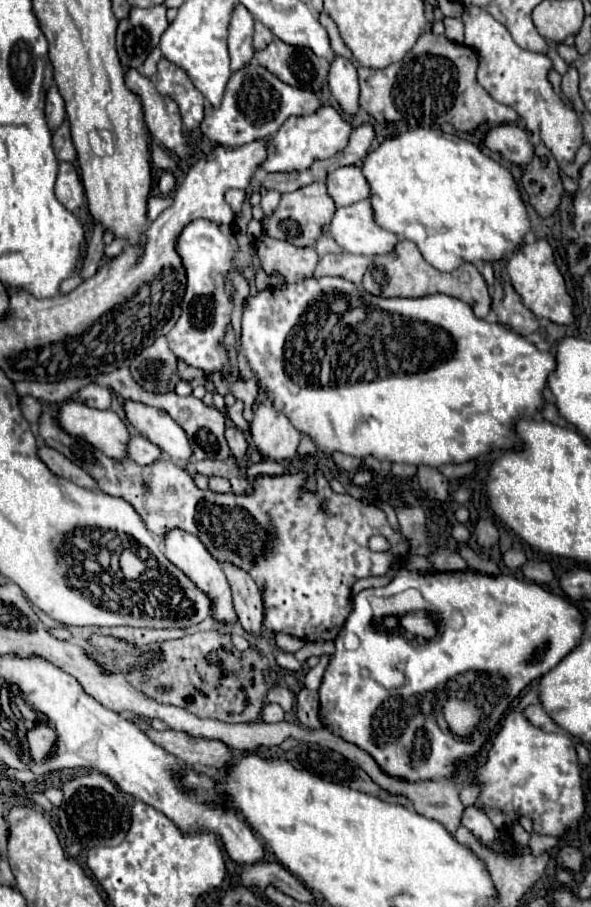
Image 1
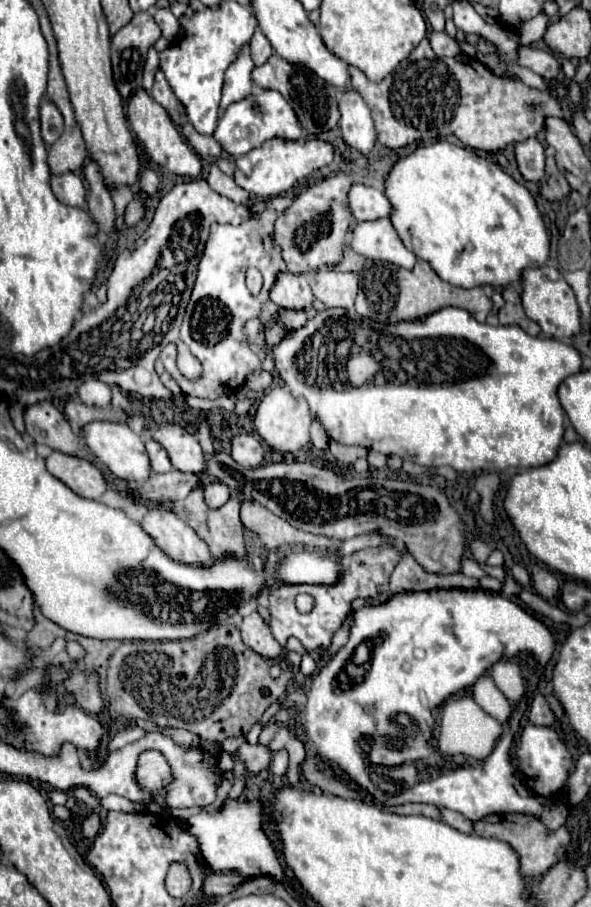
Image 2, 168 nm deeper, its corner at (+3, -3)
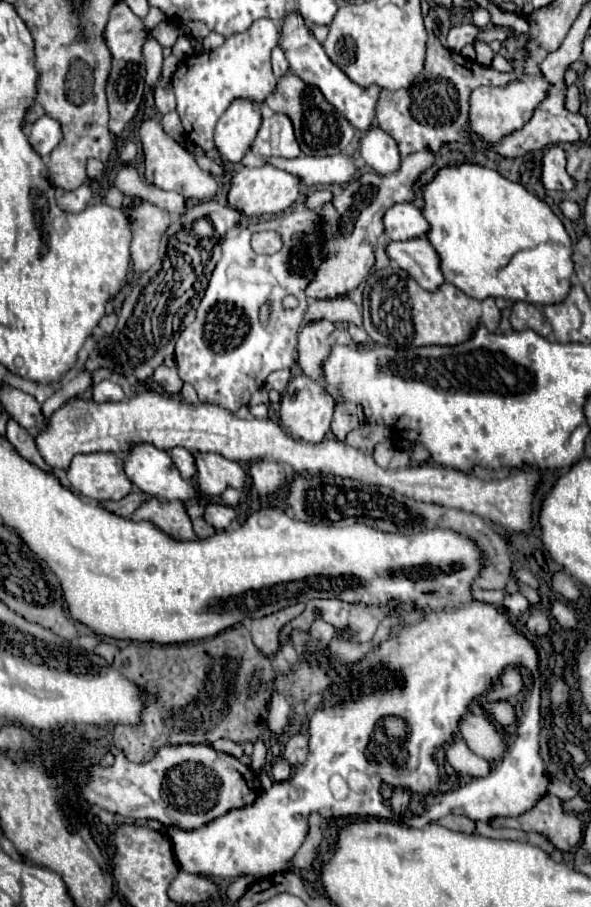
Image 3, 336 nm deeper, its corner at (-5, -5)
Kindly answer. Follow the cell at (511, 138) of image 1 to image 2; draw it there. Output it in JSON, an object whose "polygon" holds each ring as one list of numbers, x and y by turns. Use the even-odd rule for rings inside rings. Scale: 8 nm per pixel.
{"polygon":[[529,137,521,143,515,143,515,159,521,175,527,181,539,183,543,179,543,169,545,169,545,155,543,155,543,145,535,139]]}

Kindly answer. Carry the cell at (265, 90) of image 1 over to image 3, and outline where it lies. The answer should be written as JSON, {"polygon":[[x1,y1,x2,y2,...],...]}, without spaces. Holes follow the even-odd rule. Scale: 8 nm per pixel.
{"polygon":[[273,113,263,117,263,123,257,131,257,137,251,145,251,153,259,159,263,157,299,157,299,145,293,135,293,125,289,117,283,113]]}

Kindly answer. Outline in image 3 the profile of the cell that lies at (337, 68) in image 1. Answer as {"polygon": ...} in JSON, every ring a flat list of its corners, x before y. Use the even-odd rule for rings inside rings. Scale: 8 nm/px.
{"polygon":[[373,125,361,139,361,157,379,175,393,175,401,167,401,155,397,143,389,133,383,133]]}

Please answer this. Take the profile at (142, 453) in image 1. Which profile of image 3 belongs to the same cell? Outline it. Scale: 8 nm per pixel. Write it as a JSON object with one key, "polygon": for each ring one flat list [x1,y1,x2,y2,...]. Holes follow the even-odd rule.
{"polygon":[[175,447,169,451,175,467,179,469,179,473,183,473,183,477,187,477,189,481,197,475,197,467,195,467,195,455,183,447]]}

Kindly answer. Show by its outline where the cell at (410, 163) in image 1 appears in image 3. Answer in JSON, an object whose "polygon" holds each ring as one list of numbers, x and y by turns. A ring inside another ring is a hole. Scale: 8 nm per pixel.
{"polygon":[[469,163,441,169,437,177,425,185,423,197,423,215,431,225,431,233,427,237,441,257,441,269,449,283,475,299,503,297,541,307,565,301,571,289,571,275,575,273,573,243,563,221,545,201,537,199,523,185,505,179,497,171]]}

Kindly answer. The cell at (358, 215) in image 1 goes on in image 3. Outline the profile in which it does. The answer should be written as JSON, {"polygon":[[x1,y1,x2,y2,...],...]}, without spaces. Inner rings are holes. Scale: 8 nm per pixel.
{"polygon":[[423,239,423,241,391,241,387,247,387,253,425,291,437,291,445,283,439,255,427,239]]}

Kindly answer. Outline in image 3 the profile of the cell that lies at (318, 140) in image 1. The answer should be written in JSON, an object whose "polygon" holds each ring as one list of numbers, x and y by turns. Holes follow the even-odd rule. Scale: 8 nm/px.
{"polygon":[[271,165,261,167,241,167,231,181,231,189,227,195,229,207,239,211,247,219,261,219,265,215,277,215,285,211,299,195,299,179,291,177,291,173,283,173]]}

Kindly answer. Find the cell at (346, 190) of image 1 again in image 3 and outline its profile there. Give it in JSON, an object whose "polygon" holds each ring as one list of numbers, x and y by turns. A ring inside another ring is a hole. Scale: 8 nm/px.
{"polygon":[[393,205,385,213,385,233,389,239,395,241,409,241,417,237,427,237,429,233,429,223,423,217,421,209,415,205]]}

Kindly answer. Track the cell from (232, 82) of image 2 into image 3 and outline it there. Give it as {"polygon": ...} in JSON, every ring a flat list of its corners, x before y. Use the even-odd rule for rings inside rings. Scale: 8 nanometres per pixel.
{"polygon":[[233,101,231,109,227,109,227,113,219,119,215,129,215,149,219,151,221,161,231,165,241,163,259,131,259,125,261,125,261,107,255,109,255,105,247,105,247,101]]}

